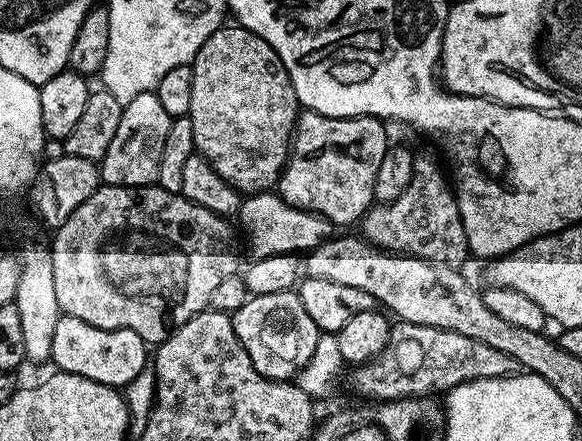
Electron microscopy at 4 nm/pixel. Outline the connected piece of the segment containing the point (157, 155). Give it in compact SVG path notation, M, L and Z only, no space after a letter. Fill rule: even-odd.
M154 91L137 95L123 106L117 135L109 143L101 162L101 177L108 185L154 185L159 179L161 151L165 151L165 135L169 135L171 116L161 107Z

